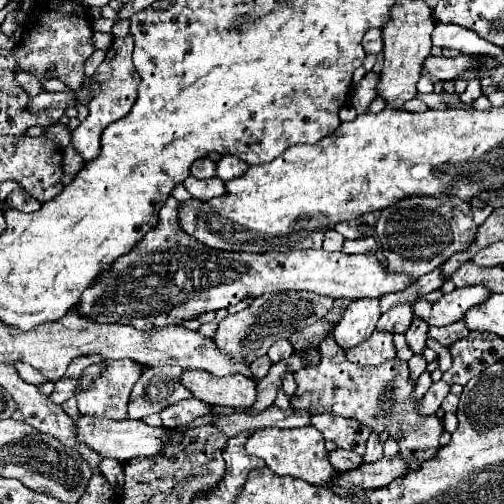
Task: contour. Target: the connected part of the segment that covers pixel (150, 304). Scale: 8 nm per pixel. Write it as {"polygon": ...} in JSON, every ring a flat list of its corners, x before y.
{"polygon":[[168,197,166,205,160,209,158,227,146,233,146,237,122,259,118,259,110,273,106,273,100,281,96,281,90,289,82,293,80,303,76,305,76,313,82,317,90,317,98,323,120,323,134,325,142,331,152,331,154,327,178,325,180,321,196,319,206,311,228,309,230,305,240,303,242,299,254,299,264,293,304,289,318,295,328,295,332,299,362,299,362,297,382,297,386,293,402,291,412,281,408,275,390,275,386,267,382,267,376,255,344,255,340,251,328,253,324,249,314,251,290,251,290,253,232,253,210,249,198,243,194,237,186,235,178,227,178,201]]}

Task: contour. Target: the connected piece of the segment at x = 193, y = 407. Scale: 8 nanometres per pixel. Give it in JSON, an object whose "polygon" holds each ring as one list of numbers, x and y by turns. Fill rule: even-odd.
{"polygon":[[186,399,182,403,174,403,168,409,164,409,160,413,160,417,162,417,164,427,170,427,170,429,174,427,176,429,176,427,186,427,194,419,210,415,210,413,214,413,210,405,206,405,206,403,198,401,198,399]]}

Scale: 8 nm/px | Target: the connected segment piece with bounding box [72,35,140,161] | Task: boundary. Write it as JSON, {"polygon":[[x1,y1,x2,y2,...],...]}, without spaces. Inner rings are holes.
{"polygon":[[124,37,124,39,114,39,112,47,108,49,105,59,100,64,94,75,94,81,100,83,92,83,94,87,94,99,88,105,90,115,80,123,80,127,72,133,72,145,76,147,76,151,84,157,84,161,92,161,98,157,100,153,100,135,102,131,116,119,122,119,124,115,130,113,132,105,136,103,138,97,138,85,140,85,140,75,132,65,132,37]]}

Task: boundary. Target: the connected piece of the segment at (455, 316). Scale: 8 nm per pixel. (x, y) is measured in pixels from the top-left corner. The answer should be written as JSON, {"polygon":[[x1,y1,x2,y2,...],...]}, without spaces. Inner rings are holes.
{"polygon":[[482,285,462,287,462,289,454,289,452,293,444,295,436,303,420,299,412,307,414,307,414,315,418,319,426,321,430,327,432,325,444,327,454,321,460,321,470,307,484,303,488,299,488,295,490,295,490,291]]}

